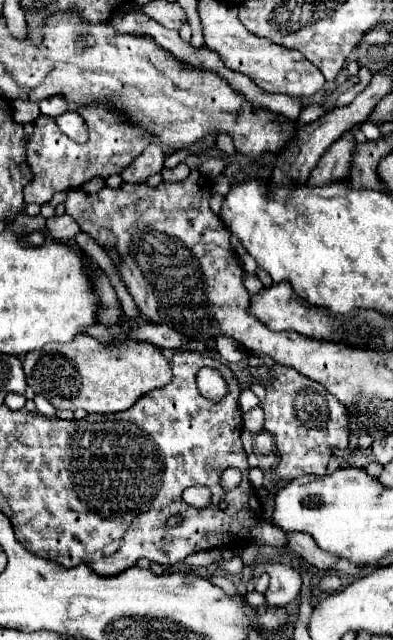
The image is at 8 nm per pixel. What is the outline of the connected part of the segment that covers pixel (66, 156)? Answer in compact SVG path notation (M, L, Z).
M99 104L83 106L83 108L79 108L79 114L83 116L83 120L89 126L89 140L85 144L77 144L77 142L69 140L63 132L59 132L59 128L55 128L55 124L53 124L53 128L49 128L49 124L47 124L47 128L45 128L45 116L39 116L35 120L35 130L27 144L27 158L29 158L29 164L35 174L33 182L25 186L25 202L27 204L31 204L31 202L39 204L39 206L49 204L57 192L81 188L93 176L107 178L111 174L121 174L153 140L141 128L129 126L127 122L121 120L119 114L115 114L113 110L109 110L105 106L99 106Z

